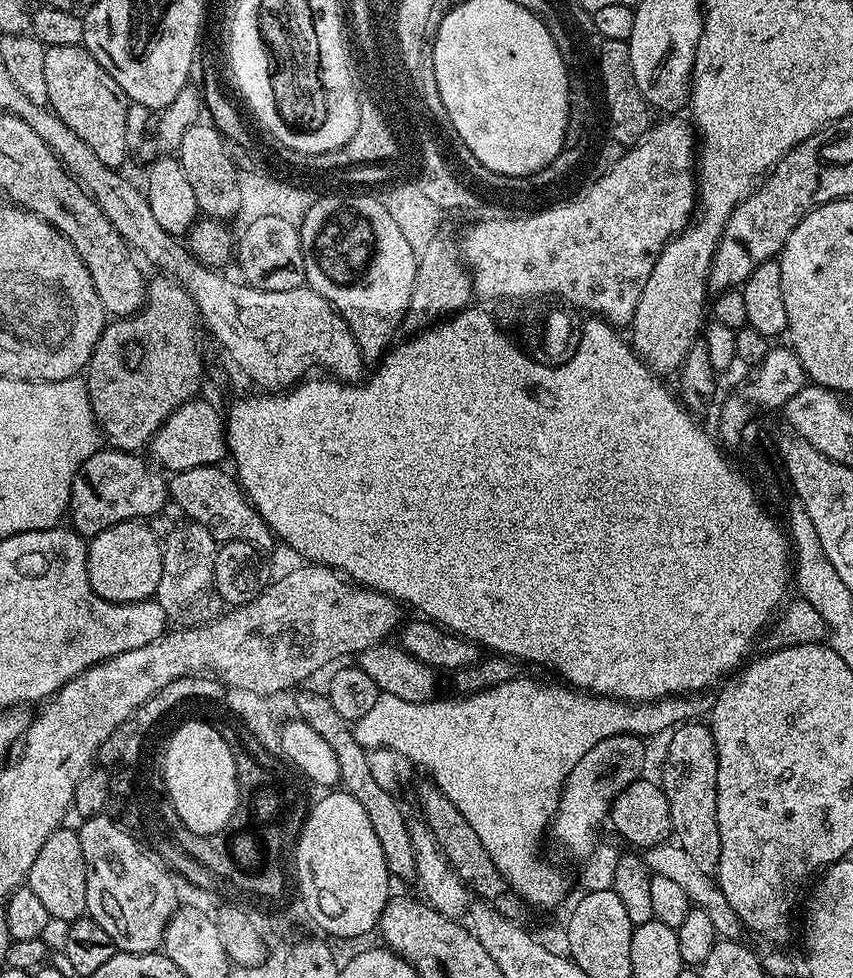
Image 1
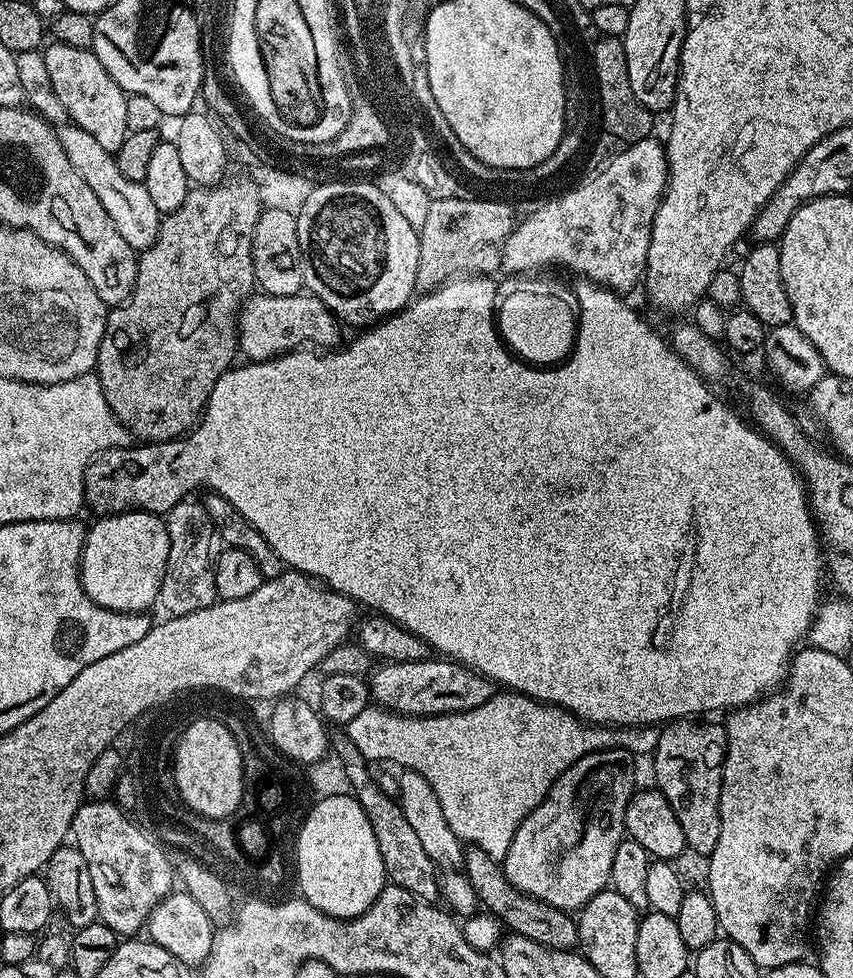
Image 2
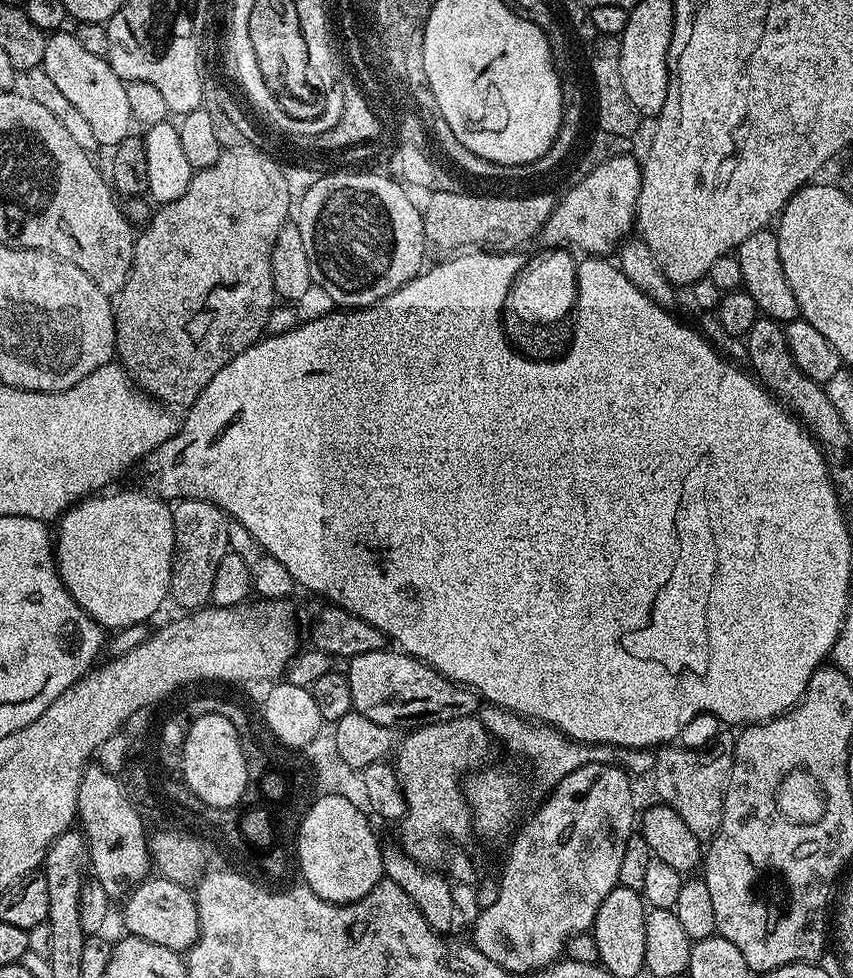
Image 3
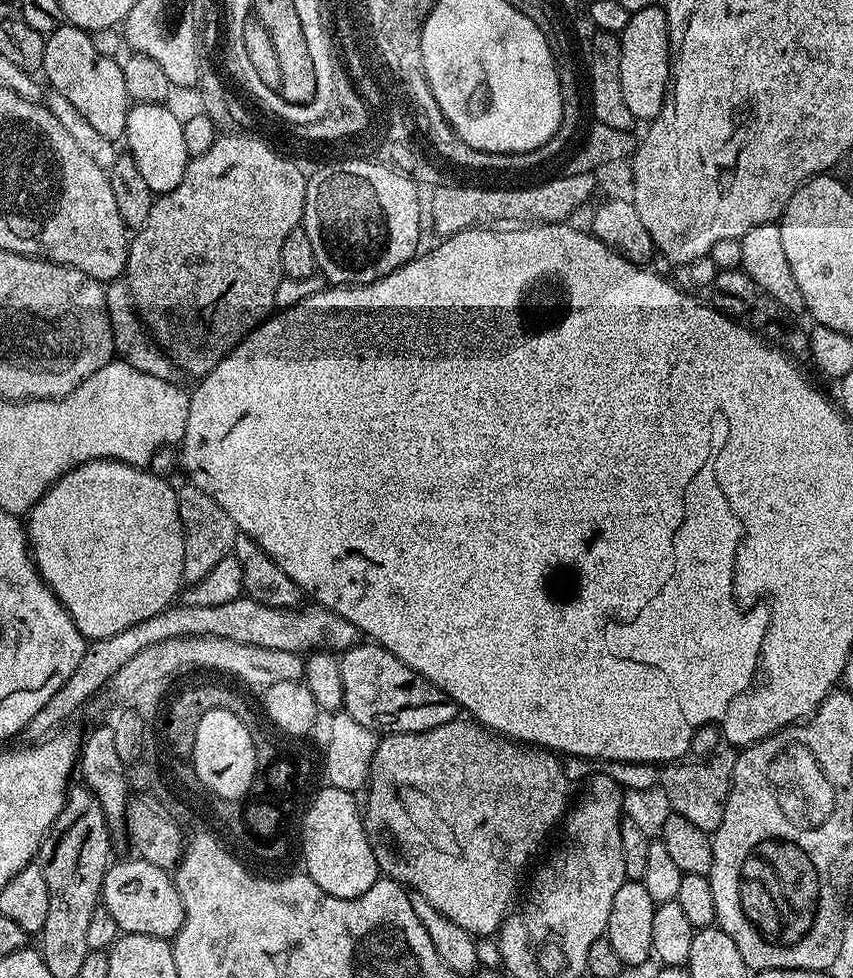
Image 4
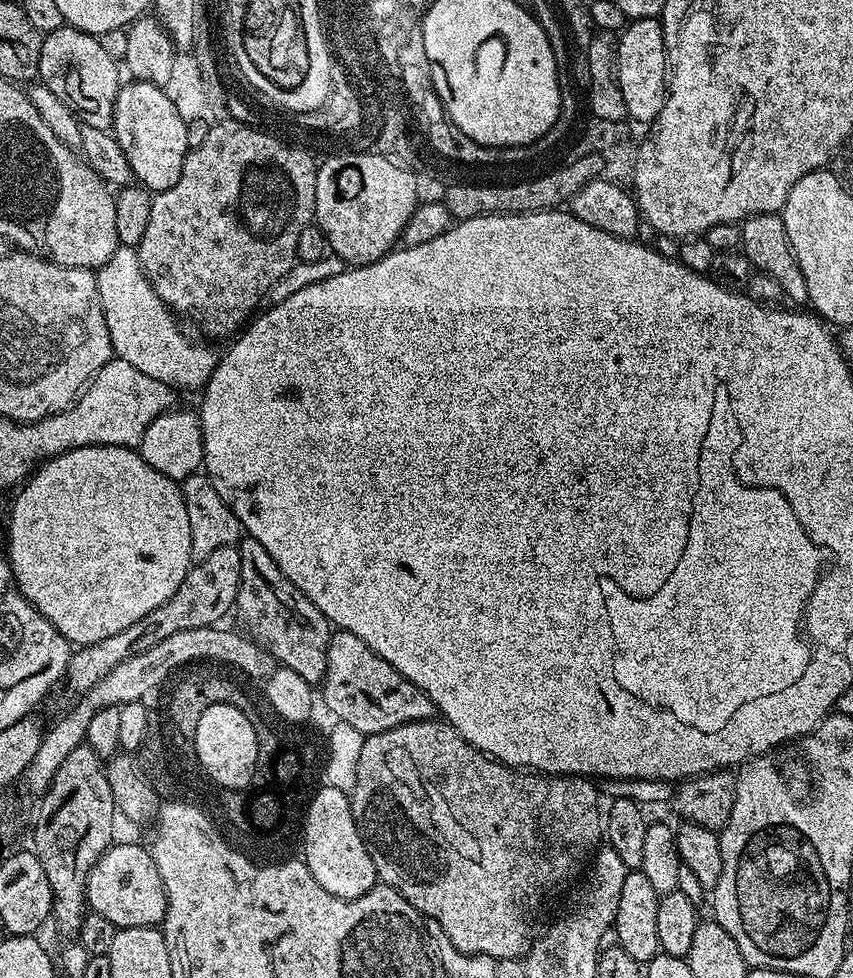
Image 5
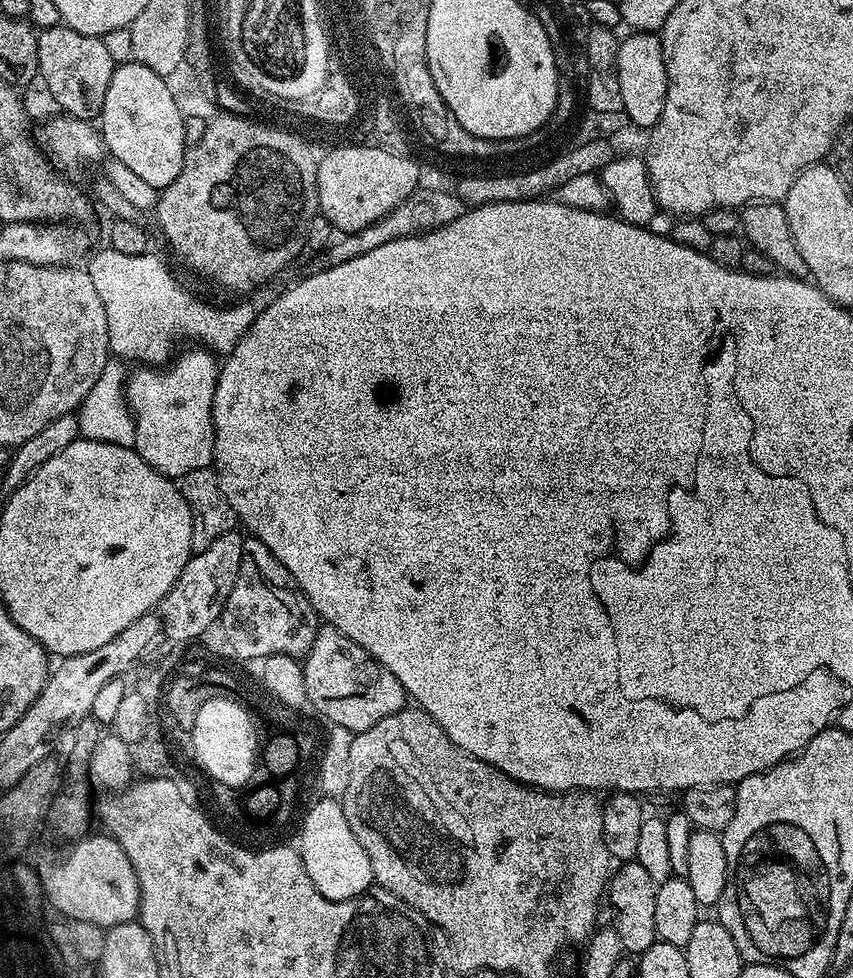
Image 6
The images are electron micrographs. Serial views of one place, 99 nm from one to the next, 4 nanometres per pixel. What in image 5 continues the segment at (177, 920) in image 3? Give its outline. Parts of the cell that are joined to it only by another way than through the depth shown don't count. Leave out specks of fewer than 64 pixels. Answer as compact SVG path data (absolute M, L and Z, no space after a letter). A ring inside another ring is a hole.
M113 843L89 872L87 907L110 918L118 928L155 928L163 925L166 914L166 890L158 874L151 851L140 844Z

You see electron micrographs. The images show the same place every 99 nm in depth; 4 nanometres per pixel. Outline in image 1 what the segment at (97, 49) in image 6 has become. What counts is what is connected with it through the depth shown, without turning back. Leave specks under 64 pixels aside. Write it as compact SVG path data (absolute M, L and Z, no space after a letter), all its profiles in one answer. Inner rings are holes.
M54 46L45 48L44 53L47 107L98 154L101 162L117 170L123 169L124 159L130 156L126 134L126 110L130 101L118 82L110 78L107 70L83 46Z

